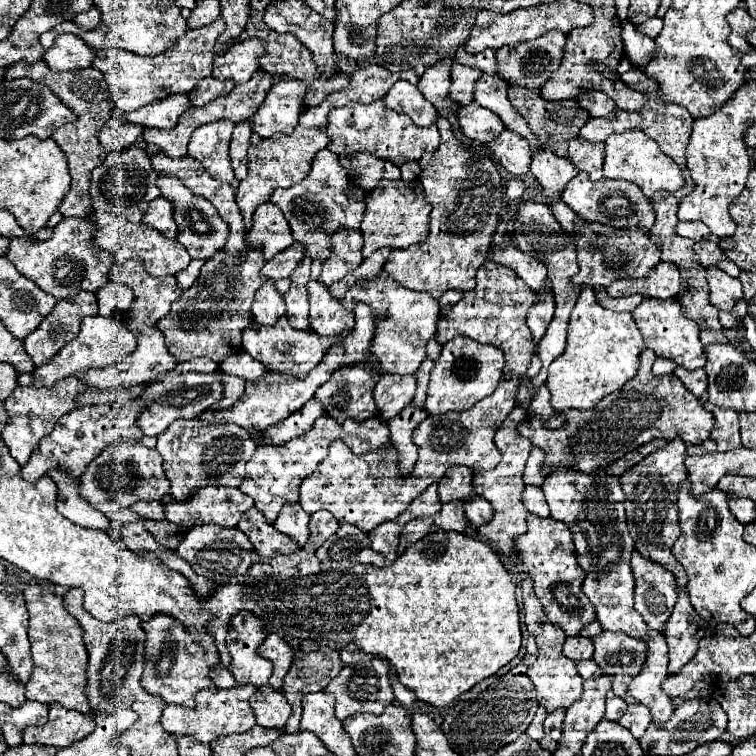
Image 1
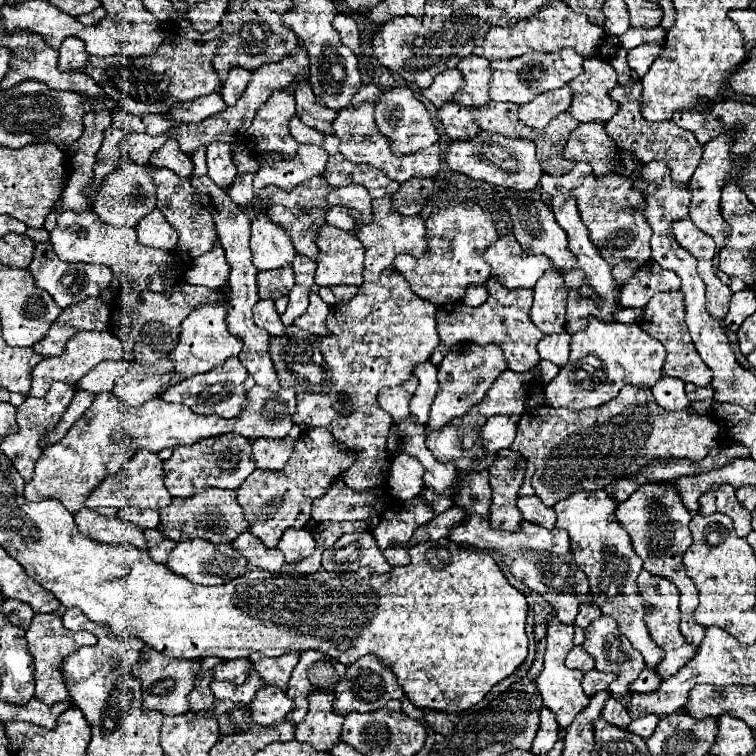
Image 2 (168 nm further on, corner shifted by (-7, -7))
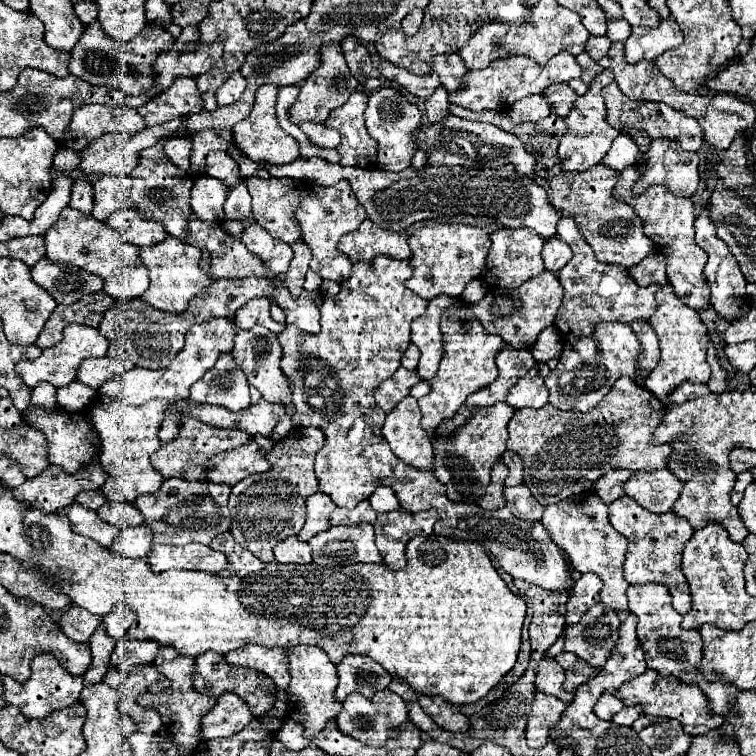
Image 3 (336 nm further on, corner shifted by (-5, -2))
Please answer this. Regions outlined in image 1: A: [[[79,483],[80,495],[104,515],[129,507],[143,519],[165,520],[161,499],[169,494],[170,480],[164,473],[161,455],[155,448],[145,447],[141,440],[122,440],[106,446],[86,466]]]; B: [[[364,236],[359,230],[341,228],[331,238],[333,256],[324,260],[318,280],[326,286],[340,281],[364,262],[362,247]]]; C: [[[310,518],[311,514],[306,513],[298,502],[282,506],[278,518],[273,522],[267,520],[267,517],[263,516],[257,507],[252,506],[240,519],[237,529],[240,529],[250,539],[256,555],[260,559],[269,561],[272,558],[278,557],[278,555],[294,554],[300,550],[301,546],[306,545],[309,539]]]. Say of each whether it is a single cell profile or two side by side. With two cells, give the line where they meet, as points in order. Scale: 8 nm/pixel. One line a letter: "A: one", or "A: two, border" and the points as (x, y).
A: two, border (160, 501), (139, 500), (130, 507)
B: one
C: two, border (273, 522), (273, 526), (279, 532), (284, 532), (301, 545)

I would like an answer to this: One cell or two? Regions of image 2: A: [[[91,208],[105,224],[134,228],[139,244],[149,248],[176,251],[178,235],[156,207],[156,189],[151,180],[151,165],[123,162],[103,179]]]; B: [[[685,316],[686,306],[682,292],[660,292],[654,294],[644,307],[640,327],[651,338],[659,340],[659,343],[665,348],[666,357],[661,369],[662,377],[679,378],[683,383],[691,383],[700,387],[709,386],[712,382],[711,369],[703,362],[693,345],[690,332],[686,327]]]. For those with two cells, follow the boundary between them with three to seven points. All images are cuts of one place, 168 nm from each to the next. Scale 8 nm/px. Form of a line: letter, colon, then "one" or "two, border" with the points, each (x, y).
A: two, border (155, 206), (144, 216), (135, 227)
B: one

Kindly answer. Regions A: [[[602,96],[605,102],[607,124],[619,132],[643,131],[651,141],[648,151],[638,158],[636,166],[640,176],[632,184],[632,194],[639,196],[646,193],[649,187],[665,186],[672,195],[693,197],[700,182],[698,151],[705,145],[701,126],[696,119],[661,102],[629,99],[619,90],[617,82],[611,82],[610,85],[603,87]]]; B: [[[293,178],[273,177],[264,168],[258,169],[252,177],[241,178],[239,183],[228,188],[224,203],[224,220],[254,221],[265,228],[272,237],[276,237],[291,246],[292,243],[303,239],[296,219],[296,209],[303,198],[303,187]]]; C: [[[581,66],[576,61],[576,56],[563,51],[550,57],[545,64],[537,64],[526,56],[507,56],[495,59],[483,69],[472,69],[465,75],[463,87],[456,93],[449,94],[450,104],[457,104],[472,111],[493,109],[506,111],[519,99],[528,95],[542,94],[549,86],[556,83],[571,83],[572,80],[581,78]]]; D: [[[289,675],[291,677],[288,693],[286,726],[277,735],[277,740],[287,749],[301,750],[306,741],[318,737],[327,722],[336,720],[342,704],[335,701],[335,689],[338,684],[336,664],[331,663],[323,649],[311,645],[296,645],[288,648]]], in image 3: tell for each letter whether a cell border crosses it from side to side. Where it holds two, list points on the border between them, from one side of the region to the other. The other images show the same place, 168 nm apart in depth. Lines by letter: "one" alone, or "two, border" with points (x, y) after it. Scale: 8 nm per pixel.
A: two, border (651, 141), (655, 138), (668, 138), (687, 151), (697, 152)
B: two, border (244, 179), (251, 198), (252, 220)
C: one
D: two, border (287, 717), (295, 720), (303, 728), (302, 735), (305, 741)

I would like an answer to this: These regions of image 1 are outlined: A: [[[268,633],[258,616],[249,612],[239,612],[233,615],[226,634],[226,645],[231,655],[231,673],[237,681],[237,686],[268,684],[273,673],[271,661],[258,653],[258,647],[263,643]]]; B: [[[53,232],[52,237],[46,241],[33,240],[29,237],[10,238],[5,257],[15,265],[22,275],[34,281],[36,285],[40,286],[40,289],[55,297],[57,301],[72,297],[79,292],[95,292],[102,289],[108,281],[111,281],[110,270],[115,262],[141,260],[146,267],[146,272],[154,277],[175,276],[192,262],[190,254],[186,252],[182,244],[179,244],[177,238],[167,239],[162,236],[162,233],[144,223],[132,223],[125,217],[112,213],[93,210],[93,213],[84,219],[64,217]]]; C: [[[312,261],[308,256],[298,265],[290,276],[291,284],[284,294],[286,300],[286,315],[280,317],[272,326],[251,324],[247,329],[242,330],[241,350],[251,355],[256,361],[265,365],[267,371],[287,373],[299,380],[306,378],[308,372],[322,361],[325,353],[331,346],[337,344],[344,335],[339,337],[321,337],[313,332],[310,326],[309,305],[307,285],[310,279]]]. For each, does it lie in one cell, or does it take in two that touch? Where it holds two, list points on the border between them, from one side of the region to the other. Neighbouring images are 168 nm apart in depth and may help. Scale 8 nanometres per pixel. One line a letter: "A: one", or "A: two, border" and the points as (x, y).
A: one
B: two, border (90, 216), (95, 226), (93, 241), (99, 247), (108, 251), (115, 261)
C: two, border (285, 315), (292, 326), (312, 332)

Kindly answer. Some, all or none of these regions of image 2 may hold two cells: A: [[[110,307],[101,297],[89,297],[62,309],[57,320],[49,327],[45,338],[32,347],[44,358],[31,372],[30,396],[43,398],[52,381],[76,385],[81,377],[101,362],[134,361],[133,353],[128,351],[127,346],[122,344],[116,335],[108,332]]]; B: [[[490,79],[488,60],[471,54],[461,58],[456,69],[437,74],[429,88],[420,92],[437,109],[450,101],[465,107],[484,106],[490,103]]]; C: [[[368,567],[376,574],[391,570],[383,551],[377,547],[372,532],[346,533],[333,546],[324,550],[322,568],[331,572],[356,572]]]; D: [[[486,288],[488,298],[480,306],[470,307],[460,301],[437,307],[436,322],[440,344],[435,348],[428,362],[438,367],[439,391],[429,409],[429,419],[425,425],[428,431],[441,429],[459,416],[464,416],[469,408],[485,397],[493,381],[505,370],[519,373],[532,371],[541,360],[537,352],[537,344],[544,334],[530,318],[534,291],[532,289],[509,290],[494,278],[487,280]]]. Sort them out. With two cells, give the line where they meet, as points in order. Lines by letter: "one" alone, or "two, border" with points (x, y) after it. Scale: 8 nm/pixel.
A: two, border (107, 331), (81, 330), (66, 342), (61, 353), (44, 357)
B: two, border (456, 68), (462, 76), (463, 85), (455, 93), (454, 100)
C: one
D: two, border (438, 366), (456, 343), (468, 340), (478, 344), (495, 343), (503, 353), (508, 369)

